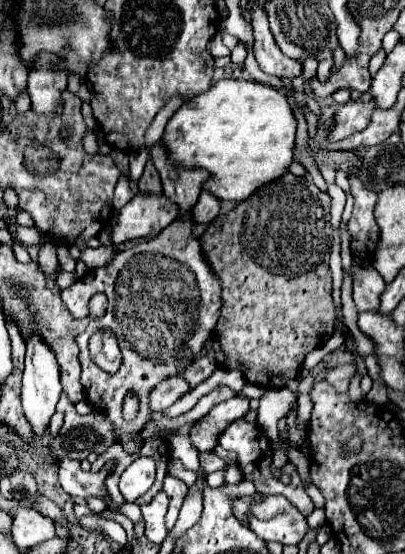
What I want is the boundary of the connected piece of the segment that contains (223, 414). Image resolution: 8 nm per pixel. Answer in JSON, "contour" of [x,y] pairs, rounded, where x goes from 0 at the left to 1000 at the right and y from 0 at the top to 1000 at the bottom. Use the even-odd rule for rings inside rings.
{"contour":[[[583,711],[578,718],[533,729],[504,755],[494,755],[474,776],[469,776],[469,791],[479,798],[479,805],[494,816],[523,812],[533,809],[533,791],[563,773],[568,762],[602,755],[602,747],[617,740],[617,718]]]}

